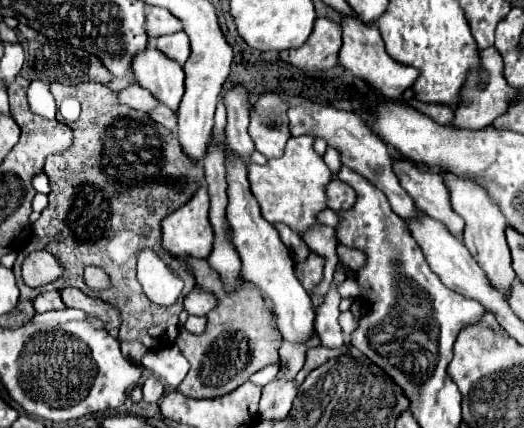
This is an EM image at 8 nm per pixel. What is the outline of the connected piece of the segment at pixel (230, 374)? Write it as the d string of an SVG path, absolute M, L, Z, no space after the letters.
M181 256L181 260L193 272L197 288L211 292L217 298L217 306L207 314L207 328L203 334L179 330L175 342L189 360L191 370L177 390L189 398L217 398L247 382L253 372L277 362L277 346L281 336L273 324L273 312L267 310L263 296L253 286L243 282L235 296L227 296L219 284L219 274L207 264L207 260L193 256Z

